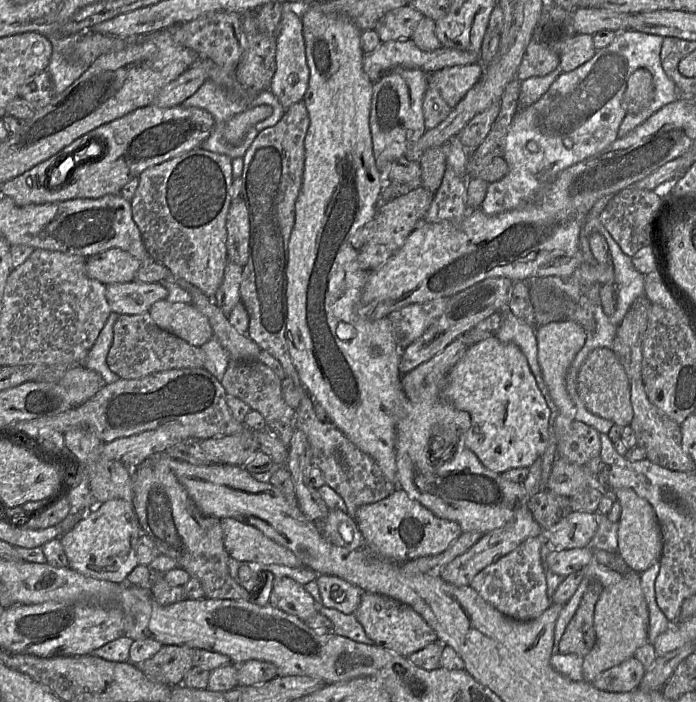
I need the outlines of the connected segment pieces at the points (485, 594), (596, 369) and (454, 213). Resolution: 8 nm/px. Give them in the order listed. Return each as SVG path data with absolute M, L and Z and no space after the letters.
M543 537L527 539L516 549L480 571L471 581L470 587L509 618L518 621L537 618L551 604L541 564L541 548L544 542Z
M596 348L588 354L577 375L577 392L592 414L611 420L615 425L630 426L633 418L630 383L623 365L611 349Z
M447 166L423 222L457 222L462 220L468 211L466 179Z

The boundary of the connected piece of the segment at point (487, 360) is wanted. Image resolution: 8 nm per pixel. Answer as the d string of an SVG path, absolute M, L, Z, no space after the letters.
M495 336L484 339L478 343L467 347L464 355L457 362L457 364L447 374L444 387L442 389L442 396L445 400L451 403L456 409L466 411L470 415L471 426L467 432L463 435L464 445L470 449L480 460L480 462L492 472L501 474L507 470L513 468L529 468L539 456L541 456L549 443L551 436L550 426L550 409L545 401L544 396L539 390L535 377L533 376L527 359L521 349L514 343L503 343L499 341Z

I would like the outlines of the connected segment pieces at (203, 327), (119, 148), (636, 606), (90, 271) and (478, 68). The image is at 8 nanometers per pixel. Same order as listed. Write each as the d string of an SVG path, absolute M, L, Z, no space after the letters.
M155 302L148 311L152 320L162 330L200 347L213 337L211 325L192 304Z
M153 104L138 108L116 120L103 124L86 135L74 141L71 145L71 152L65 156L57 165L61 165L65 160L78 155L82 151L87 151L92 147L97 147L101 152L101 156L95 159L89 159L85 162L80 162L73 173L68 174L66 178L62 178L60 172L54 179L59 181L57 188L51 187L51 183L47 183L49 172L51 168L44 172L44 182L39 177L33 177L29 180L29 176L23 173L15 178L12 178L1 184L2 196L12 198L16 204L20 206L29 204L46 204L54 203L76 198L97 199L109 194L120 194L123 186L132 178L138 178L139 175L152 166L161 164L185 152L188 152L196 147L210 135L214 126L213 116L200 108L196 107L183 107L182 105L171 108L160 108Z
M628 571L616 584L604 588L594 611L596 642L583 657L583 680L591 683L599 674L634 657L635 651L648 643L649 611L641 589L640 573Z
M111 248L88 257L85 272L89 278L107 286L134 280L142 265L142 262L128 252Z
M480 62L446 67L428 73L428 87L437 89L445 102L453 108L481 79L483 73L484 65Z

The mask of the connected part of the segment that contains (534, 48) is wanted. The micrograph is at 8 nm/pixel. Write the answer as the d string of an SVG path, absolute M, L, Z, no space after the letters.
M532 38L517 69L516 78L522 81L532 77L545 76L558 66L559 55Z

